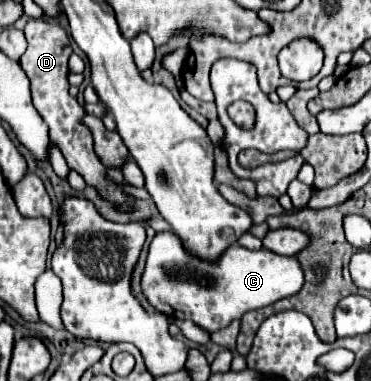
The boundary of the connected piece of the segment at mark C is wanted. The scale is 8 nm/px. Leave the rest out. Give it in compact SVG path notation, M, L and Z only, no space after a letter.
M157 232L149 246L141 286L147 300L159 312L177 320L193 320L207 332L215 332L249 310L269 306L299 292L303 286L303 270L293 256L287 258L267 248L247 250L243 246L227 248L215 264L207 264L189 256L171 232Z

